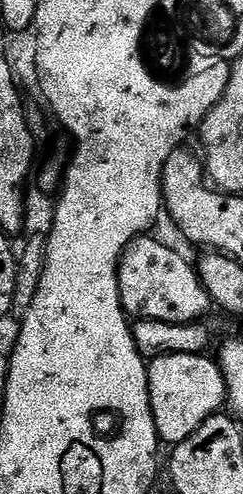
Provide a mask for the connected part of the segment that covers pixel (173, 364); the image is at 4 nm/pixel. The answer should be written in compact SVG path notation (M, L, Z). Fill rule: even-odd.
M204 354L164 355L152 360L149 368L149 400L155 417L155 429L162 444L176 445L187 441L203 421L226 406L225 378L220 366Z

